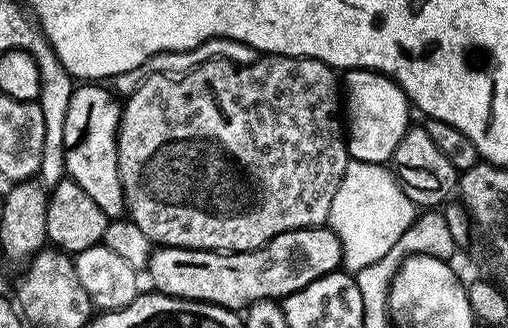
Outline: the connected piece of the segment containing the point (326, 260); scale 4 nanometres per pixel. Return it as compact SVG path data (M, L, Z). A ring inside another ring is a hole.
M299 228L270 238L261 248L250 248L243 253L244 260L231 260L232 256L223 252L207 252L201 248L157 247L148 258L146 276L152 279L151 287L163 296L177 296L179 300L202 300L205 304L217 304L233 310L247 309L248 305L259 300L275 300L310 286L318 278L337 271L342 264L342 246L331 228Z

